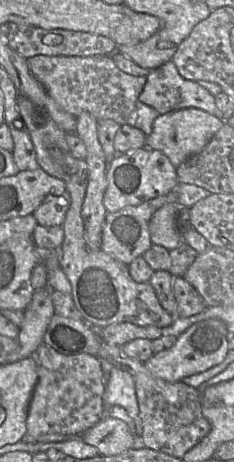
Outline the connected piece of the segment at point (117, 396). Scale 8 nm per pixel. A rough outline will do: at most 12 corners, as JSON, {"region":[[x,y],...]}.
{"region":[[111,369],[103,401],[123,407],[134,420],[143,425],[135,382],[128,372]]}

